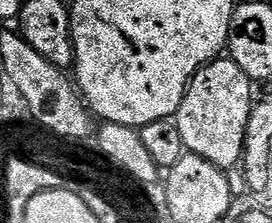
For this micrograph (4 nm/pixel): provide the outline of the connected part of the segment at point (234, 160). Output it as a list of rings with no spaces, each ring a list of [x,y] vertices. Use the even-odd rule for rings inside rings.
[[[217,59],[200,68],[192,76],[174,118],[185,150],[214,163],[219,169],[237,168],[244,159],[248,120],[254,108],[252,89],[254,83],[246,71],[230,59]]]

